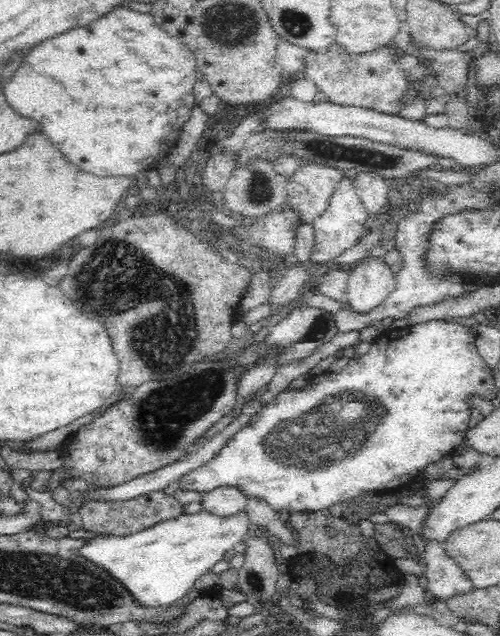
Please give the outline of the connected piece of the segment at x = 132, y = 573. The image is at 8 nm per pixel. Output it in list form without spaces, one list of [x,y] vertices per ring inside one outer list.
[[[204,509],[192,514],[183,511],[174,519],[161,521],[124,537],[106,534],[84,539],[86,545],[81,552],[87,560],[108,570],[114,578],[120,580],[140,604],[165,606],[186,595],[196,580],[223,559],[228,549],[245,541],[246,533],[252,527],[244,511],[224,517]]]

